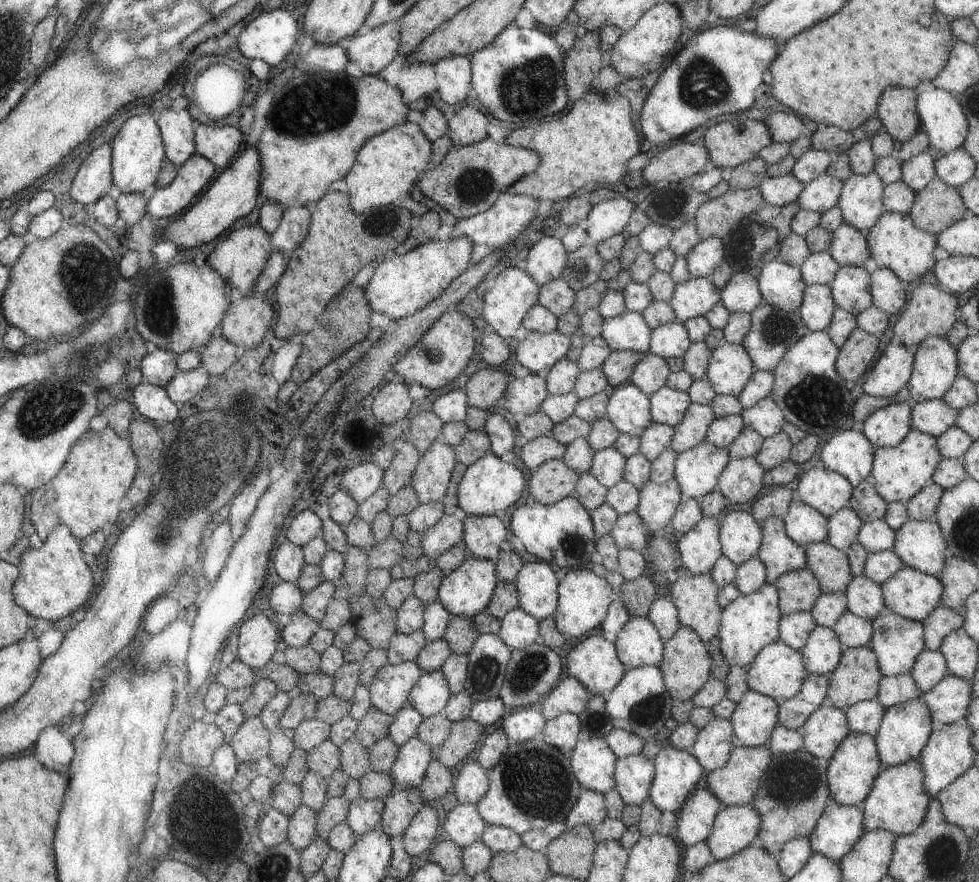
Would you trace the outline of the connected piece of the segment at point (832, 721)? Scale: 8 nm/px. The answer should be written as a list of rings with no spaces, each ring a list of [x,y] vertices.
[[[825,702],[798,728],[802,738],[801,749],[813,758],[828,758],[837,750],[837,745],[849,734],[845,712]]]

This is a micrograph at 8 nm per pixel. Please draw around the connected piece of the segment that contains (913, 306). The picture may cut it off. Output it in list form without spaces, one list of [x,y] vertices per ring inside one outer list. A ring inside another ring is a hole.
[[[923,281],[912,290],[909,300],[905,302],[901,309],[899,318],[895,320],[895,324],[890,327],[888,333],[894,341],[914,350],[915,346],[927,336],[944,338],[948,328],[951,328],[952,324],[958,320],[955,317],[955,310],[957,310],[957,299],[953,293],[940,289],[931,282]]]

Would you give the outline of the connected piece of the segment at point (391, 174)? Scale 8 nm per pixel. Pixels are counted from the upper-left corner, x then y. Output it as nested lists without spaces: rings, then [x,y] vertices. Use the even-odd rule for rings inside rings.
[[[405,121],[385,132],[377,133],[361,145],[353,166],[341,179],[343,186],[339,184],[339,190],[349,196],[349,208],[357,215],[373,207],[394,203],[417,182],[417,175],[429,168],[429,156],[429,140],[423,136],[418,124]]]

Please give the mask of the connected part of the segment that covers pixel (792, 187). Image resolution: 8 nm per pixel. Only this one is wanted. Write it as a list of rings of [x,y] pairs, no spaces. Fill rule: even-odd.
[[[789,172],[781,176],[765,177],[757,187],[767,205],[785,206],[797,200],[803,186],[804,184]]]

